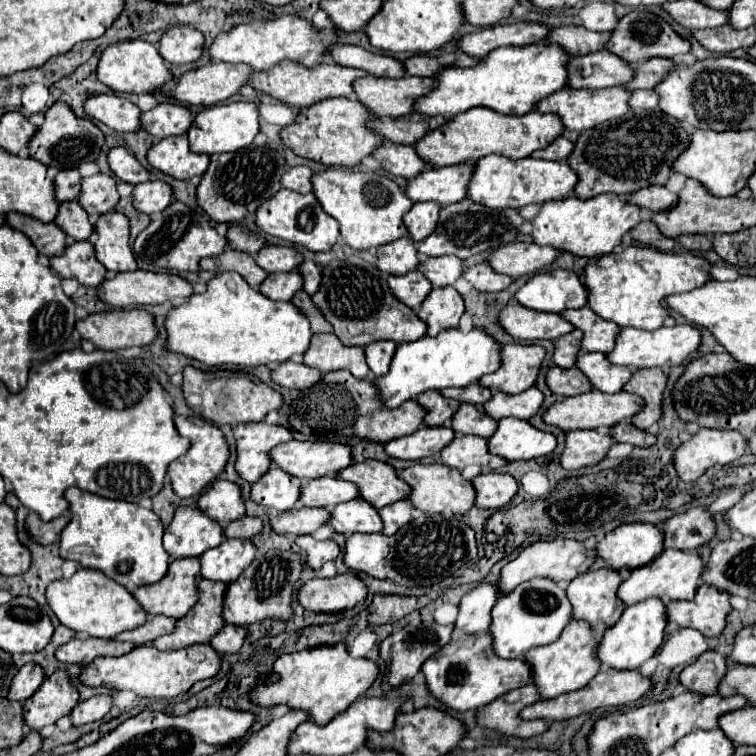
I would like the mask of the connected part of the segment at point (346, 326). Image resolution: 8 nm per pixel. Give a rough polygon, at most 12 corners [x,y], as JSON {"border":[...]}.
{"border":[[330,261],[312,301],[344,345],[426,335],[382,271]]}

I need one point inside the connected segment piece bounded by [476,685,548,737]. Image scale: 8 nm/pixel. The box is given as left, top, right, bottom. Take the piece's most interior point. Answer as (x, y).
(501, 716)

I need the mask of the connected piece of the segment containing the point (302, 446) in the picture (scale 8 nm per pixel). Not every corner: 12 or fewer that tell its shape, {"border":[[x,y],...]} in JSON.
{"border":[[296,439],[274,447],[274,465],[298,479],[336,475],[350,443]]}

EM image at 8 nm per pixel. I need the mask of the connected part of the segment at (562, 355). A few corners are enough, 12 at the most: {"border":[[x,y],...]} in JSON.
{"border":[[572,333],[556,341],[554,363],[562,369],[576,365],[582,333]]}

